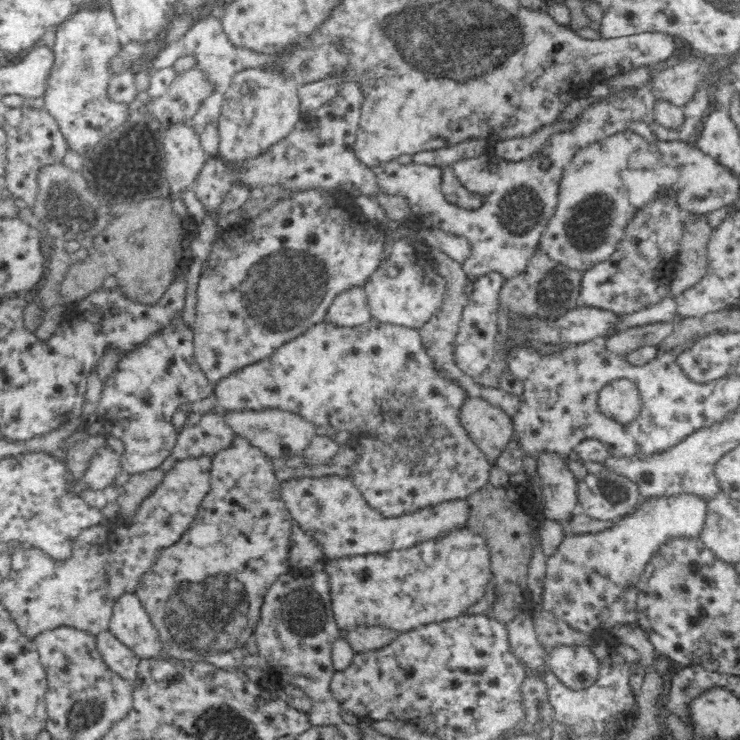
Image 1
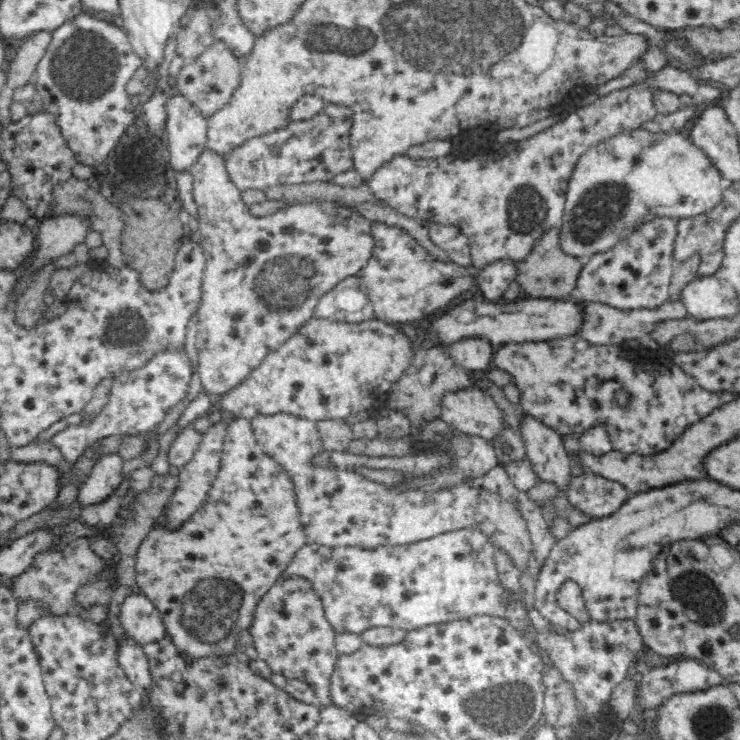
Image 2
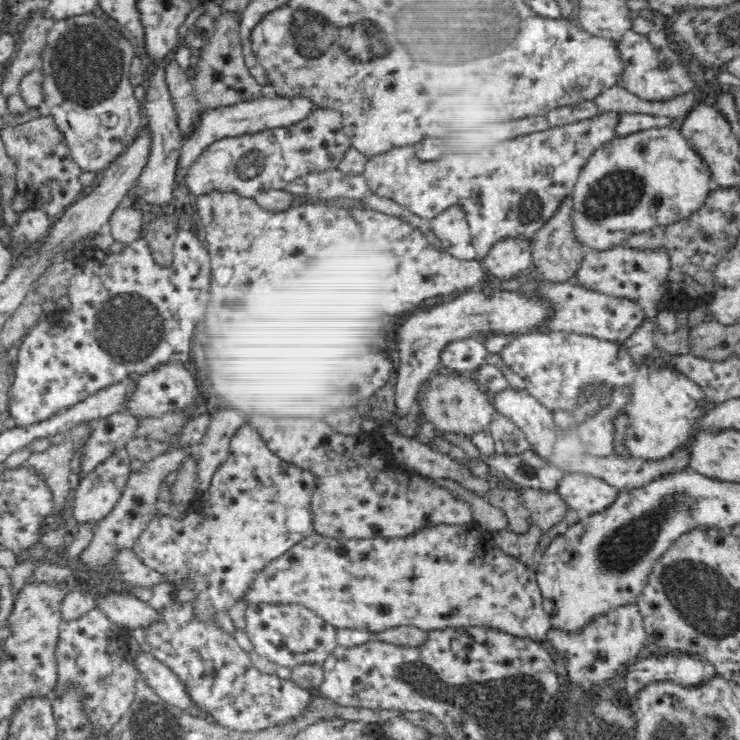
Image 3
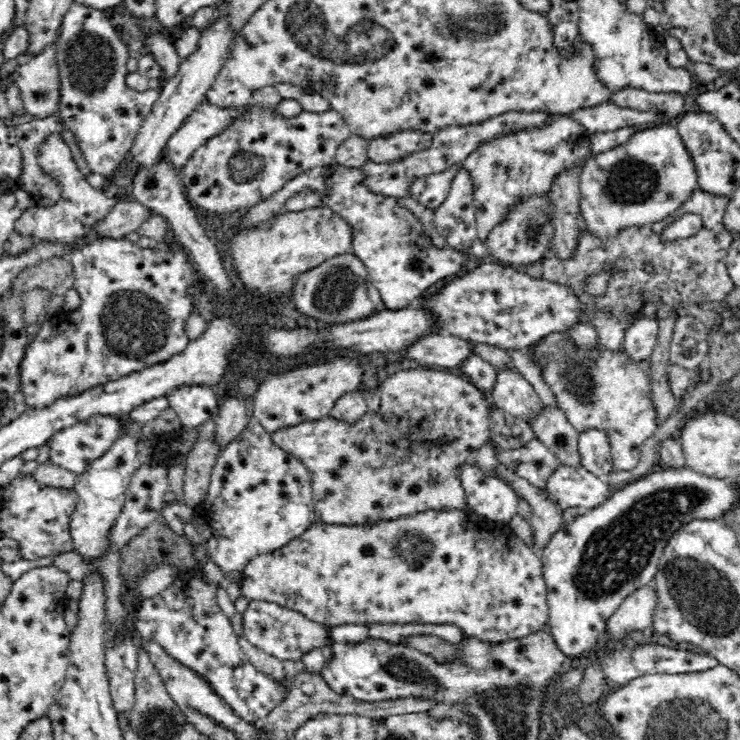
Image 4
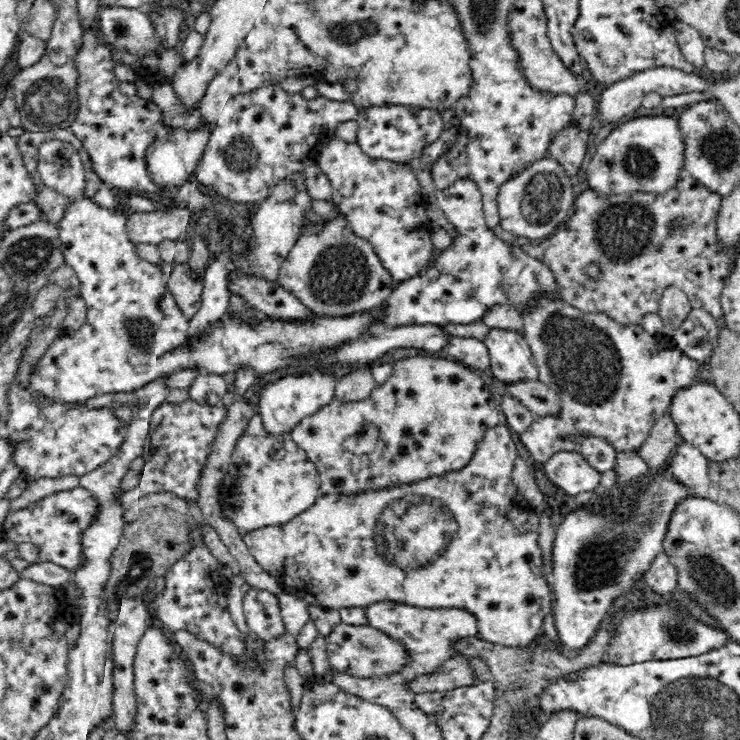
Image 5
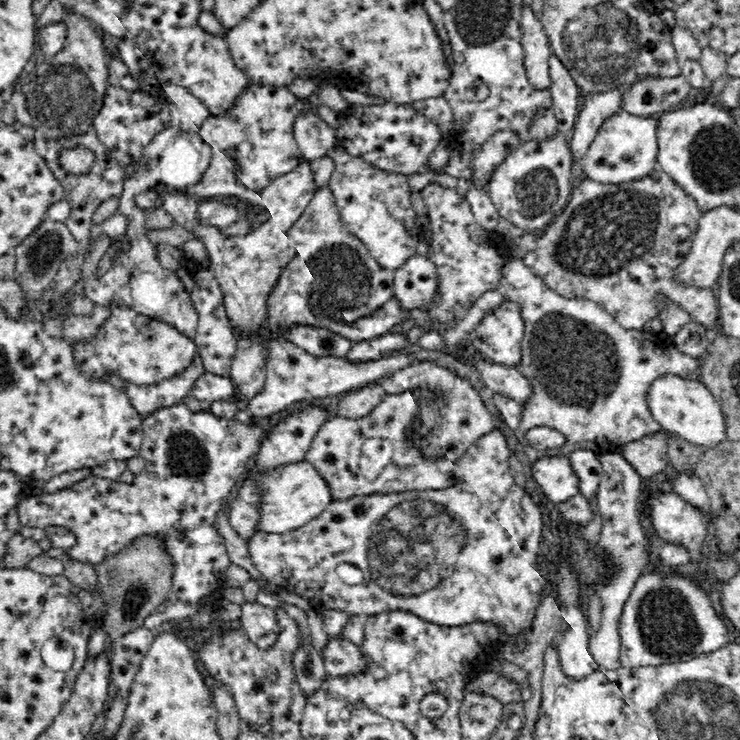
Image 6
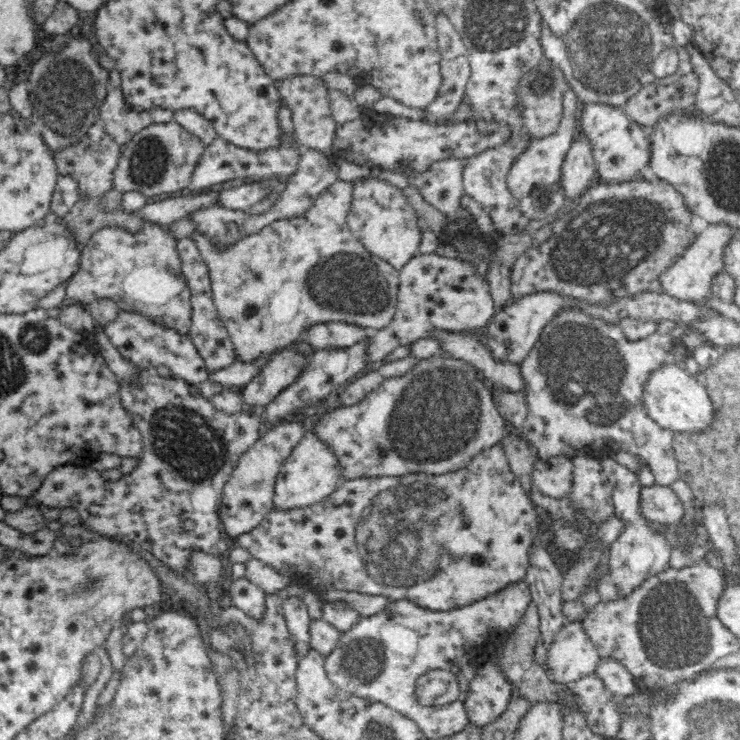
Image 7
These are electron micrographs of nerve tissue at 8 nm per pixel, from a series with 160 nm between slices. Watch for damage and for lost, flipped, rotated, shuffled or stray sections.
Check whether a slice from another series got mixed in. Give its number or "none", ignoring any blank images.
none

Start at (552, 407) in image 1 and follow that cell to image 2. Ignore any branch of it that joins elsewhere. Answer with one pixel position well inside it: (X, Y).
(567, 384)

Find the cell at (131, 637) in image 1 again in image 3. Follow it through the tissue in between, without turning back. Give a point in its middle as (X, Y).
(127, 612)

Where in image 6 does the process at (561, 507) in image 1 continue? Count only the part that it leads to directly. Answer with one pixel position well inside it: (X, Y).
(499, 338)

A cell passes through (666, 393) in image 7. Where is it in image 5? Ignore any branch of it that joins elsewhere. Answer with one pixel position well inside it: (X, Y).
(705, 418)

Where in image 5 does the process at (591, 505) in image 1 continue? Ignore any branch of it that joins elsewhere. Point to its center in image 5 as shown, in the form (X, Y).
(569, 471)

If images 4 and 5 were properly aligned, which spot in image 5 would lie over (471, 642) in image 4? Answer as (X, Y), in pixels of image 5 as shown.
(474, 630)

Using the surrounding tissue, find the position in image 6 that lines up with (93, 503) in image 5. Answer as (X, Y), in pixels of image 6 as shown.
(102, 499)

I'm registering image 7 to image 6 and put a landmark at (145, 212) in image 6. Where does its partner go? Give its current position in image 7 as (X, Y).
(139, 204)

